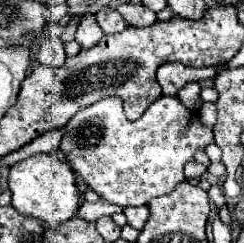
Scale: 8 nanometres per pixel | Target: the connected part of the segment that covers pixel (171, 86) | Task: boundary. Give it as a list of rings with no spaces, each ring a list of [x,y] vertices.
[[[164,62],[156,70],[158,84],[164,94],[178,94],[178,90],[190,80],[206,80],[214,76],[214,68],[196,68],[182,62]]]

